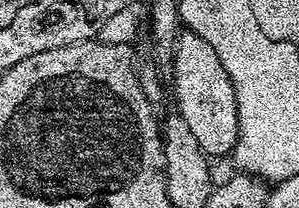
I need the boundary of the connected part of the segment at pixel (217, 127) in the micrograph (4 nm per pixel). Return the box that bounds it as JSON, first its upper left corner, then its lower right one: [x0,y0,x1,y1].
[174,31,238,158]

